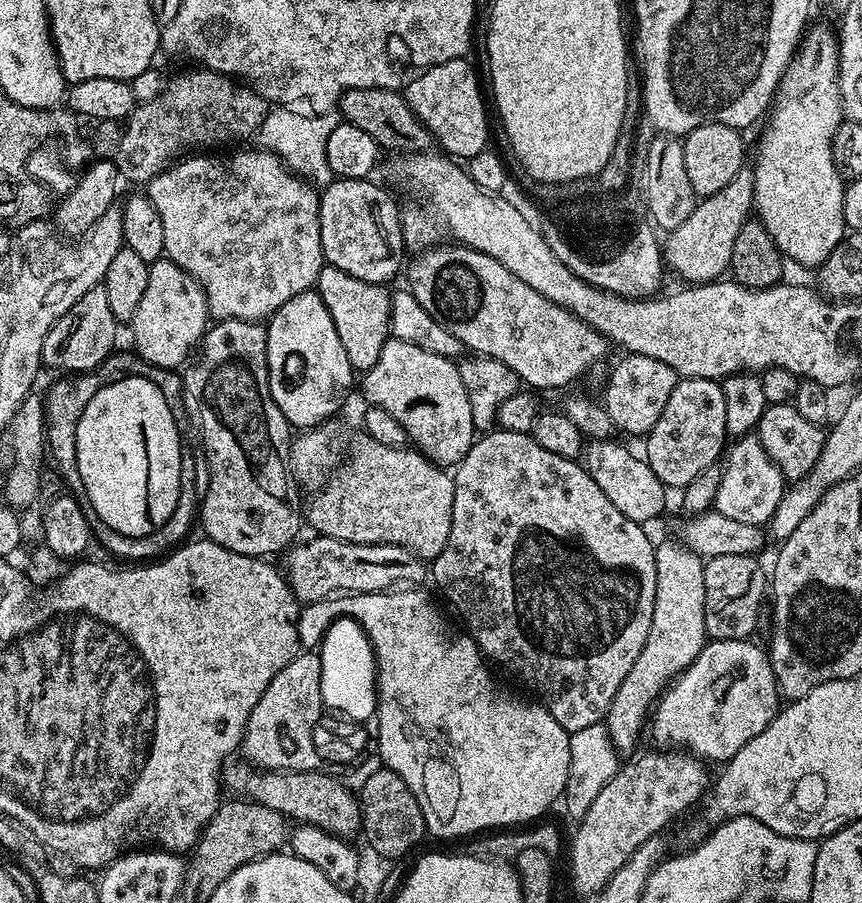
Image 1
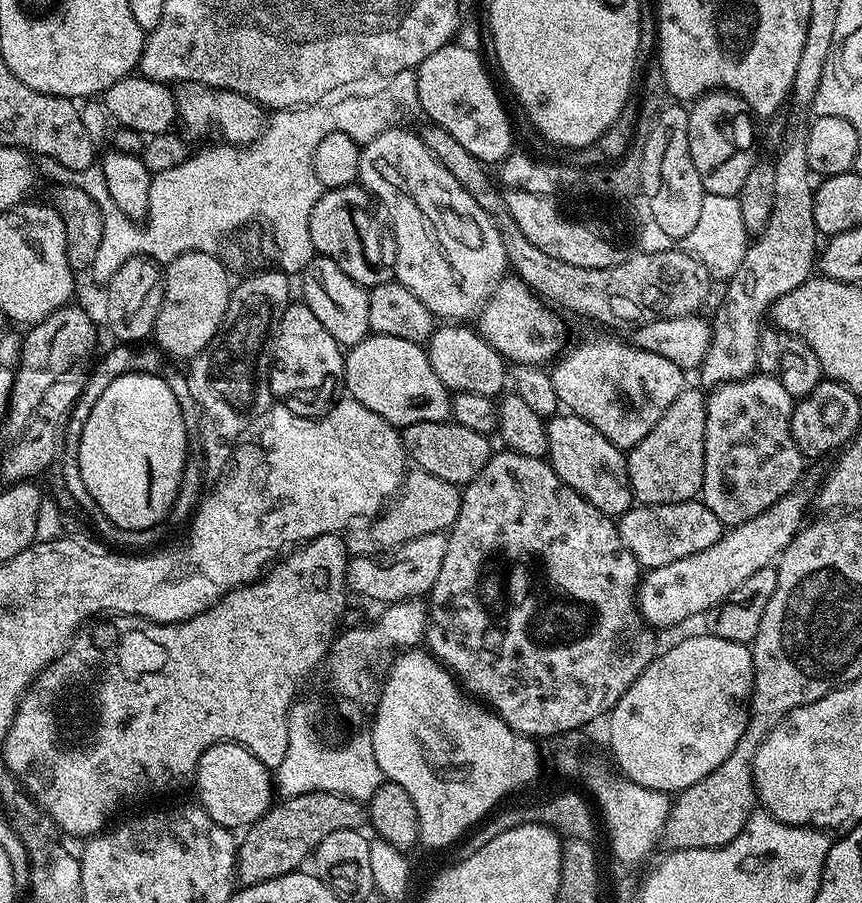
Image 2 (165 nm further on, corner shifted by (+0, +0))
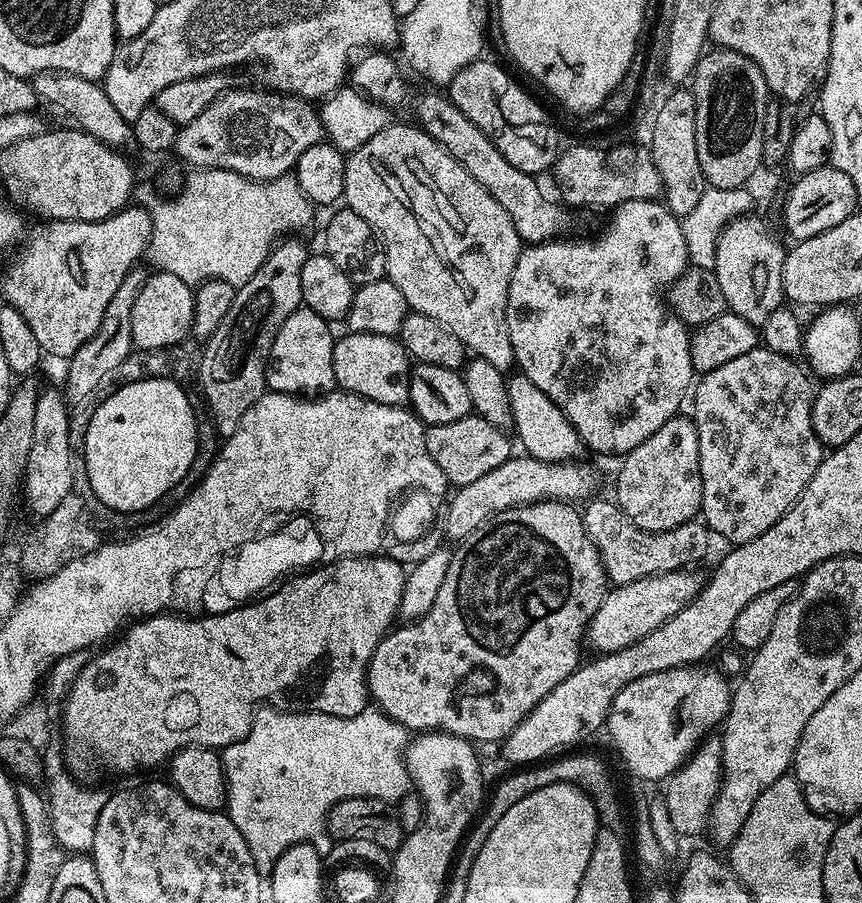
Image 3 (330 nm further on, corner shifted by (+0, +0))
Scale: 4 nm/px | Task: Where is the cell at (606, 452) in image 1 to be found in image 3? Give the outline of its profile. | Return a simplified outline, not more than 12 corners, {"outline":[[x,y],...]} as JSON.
{"outline":[[523,374],[507,382],[514,436],[542,462],[586,449],[566,414]]}

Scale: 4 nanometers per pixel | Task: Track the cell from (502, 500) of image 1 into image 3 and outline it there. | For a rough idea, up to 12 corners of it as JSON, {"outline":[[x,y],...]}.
{"outline":[[571,503],[507,508],[393,627],[368,695],[503,742],[609,591]]}

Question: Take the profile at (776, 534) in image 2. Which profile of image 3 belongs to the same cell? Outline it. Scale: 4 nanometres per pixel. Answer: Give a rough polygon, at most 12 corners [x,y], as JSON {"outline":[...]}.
{"outline":[[696,570],[615,585],[586,633],[597,653],[636,644],[702,587]]}

